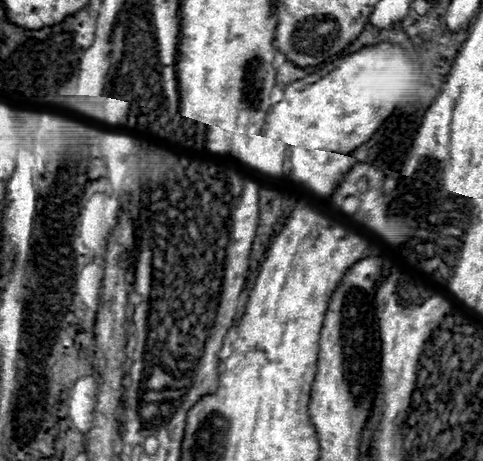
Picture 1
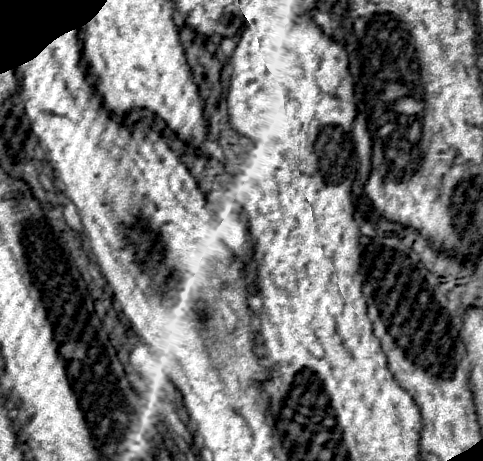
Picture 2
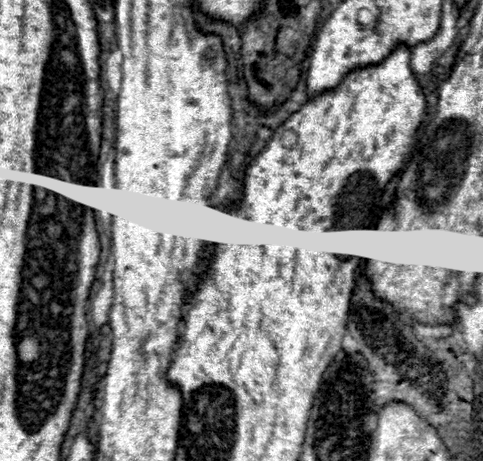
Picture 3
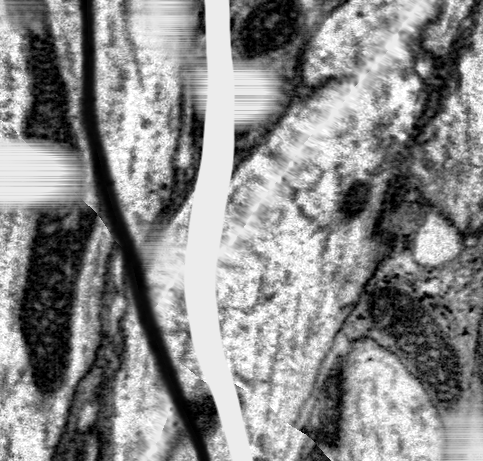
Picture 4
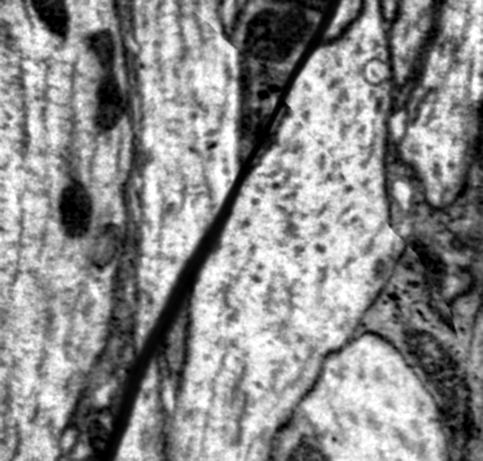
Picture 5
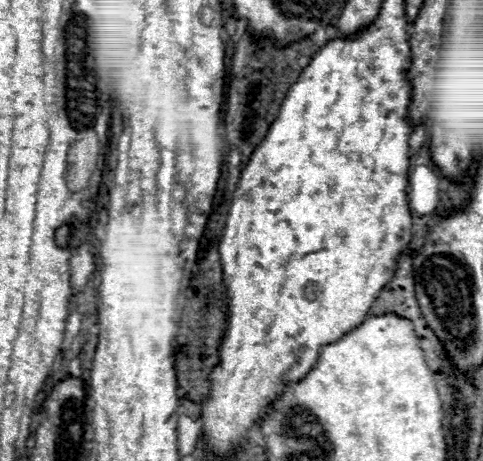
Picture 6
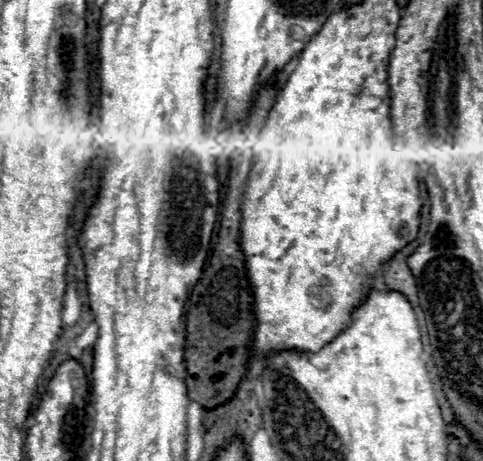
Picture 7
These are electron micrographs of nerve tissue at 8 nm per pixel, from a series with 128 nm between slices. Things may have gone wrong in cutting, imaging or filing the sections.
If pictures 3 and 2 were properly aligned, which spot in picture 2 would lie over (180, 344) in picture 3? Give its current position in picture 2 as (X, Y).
(245, 361)

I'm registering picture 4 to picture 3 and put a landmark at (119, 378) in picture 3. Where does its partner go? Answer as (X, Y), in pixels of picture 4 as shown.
(132, 380)

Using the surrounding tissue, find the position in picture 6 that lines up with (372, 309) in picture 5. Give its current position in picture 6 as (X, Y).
(377, 304)

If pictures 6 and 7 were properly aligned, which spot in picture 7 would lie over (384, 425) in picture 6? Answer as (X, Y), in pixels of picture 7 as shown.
(390, 425)

